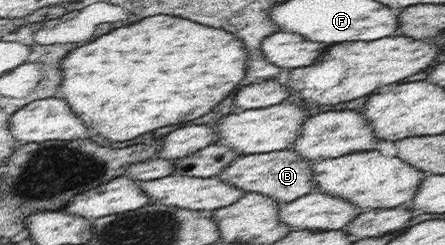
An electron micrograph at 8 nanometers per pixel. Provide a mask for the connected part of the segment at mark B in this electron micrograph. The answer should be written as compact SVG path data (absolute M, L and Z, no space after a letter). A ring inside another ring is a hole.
M289 147L271 153L239 155L218 174L218 177L223 182L228 182L231 186L244 190L245 193L268 194L282 205L296 198L301 198L311 189L317 188L310 164L311 161L301 158L294 148Z

